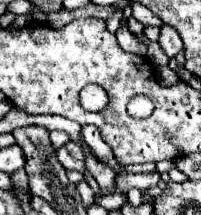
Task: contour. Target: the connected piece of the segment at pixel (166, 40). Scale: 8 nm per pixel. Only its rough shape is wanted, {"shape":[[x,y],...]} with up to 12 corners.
{"shape":[[162,27],[158,43],[168,57],[182,51],[180,33]]}

